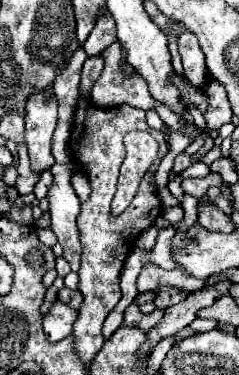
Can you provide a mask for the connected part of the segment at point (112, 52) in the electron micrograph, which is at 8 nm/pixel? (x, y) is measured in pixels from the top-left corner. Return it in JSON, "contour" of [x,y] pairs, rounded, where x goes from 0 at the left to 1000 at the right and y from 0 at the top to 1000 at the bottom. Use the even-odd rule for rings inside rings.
{"contour":[[[494,109],[469,115],[452,131],[435,131],[427,152],[444,163],[444,179],[435,179],[435,195],[410,205],[402,227],[385,232],[385,269],[393,269],[393,280],[410,280],[410,285],[485,285],[485,280],[523,275],[611,299],[628,291],[649,291],[678,323],[715,344],[757,347],[774,355],[803,355],[820,347],[812,331],[770,328],[703,285],[644,267],[628,253],[615,221],[603,219],[603,211],[582,197],[569,195],[569,200],[519,205],[510,184],[502,184],[506,120]]]}

